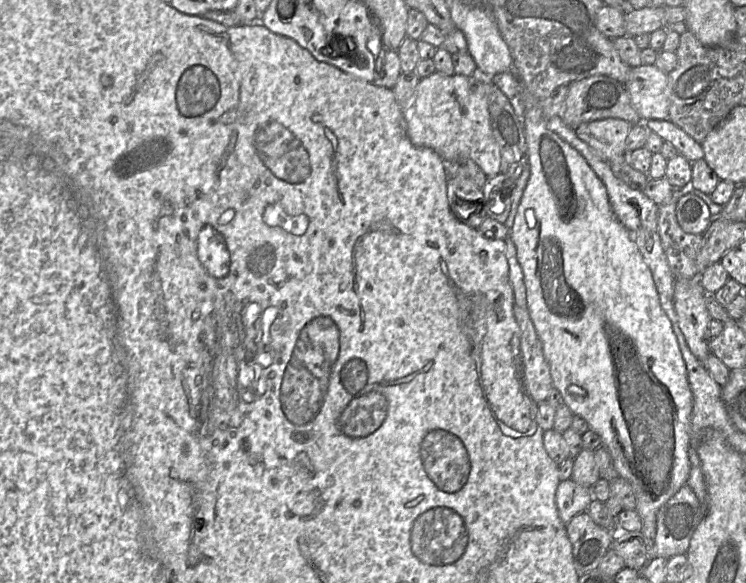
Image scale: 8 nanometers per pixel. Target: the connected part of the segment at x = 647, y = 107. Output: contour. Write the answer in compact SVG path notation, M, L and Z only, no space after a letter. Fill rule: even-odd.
M642 64L631 68L624 86L632 106L641 117L641 123L668 119L668 74L655 65Z

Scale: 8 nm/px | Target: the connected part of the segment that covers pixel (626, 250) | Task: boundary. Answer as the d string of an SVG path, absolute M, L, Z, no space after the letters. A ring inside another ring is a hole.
M523 88L523 102L523 123L530 177L520 200L509 237L515 244L517 259L523 271L527 308L534 328L542 342L544 356L550 367L553 387L561 393L573 416L576 415L585 419L589 424L589 429L600 436L602 446L610 453L619 477L627 480L634 490L636 497L635 510L642 520L641 532L648 546L649 555L649 549L654 545L656 537L657 512L682 486L686 485L691 470L688 450L693 394L688 381L687 368L673 332L671 321L661 307L652 273L644 262L637 244L633 241L631 231L618 220L613 212L605 185L576 149L548 129L549 120L543 117L540 99Z

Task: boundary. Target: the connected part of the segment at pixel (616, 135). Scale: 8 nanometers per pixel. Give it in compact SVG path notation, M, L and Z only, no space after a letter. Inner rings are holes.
M616 118L586 122L574 131L598 156L610 161L626 156L625 141L634 125Z

